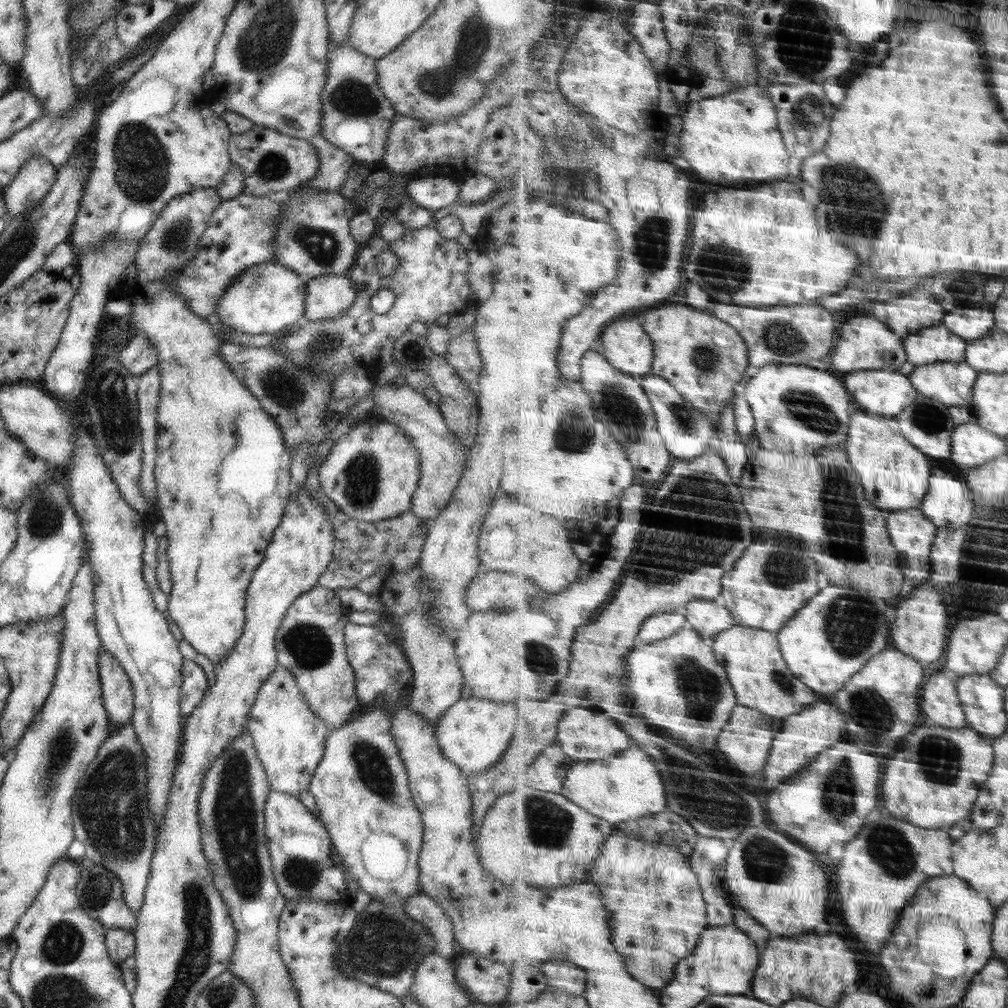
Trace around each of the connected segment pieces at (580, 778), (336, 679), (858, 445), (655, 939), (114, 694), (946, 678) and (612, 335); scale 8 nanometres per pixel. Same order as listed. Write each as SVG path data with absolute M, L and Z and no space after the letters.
M634 743L616 756L577 763L570 769L562 793L612 824L652 816L669 808L668 788L664 786L664 778L656 762L646 749Z
M312 587L289 607L275 634L277 664L292 673L310 710L330 729L349 721L358 708L355 676L347 659L344 626L351 610L344 606L335 590Z
M858 412L853 416L846 447L860 474L868 500L886 512L921 509L930 494L930 458L914 446L901 429L898 418Z
M626 832L610 836L590 876L592 882L605 894L613 927L613 943L625 956L627 969L637 980L661 993L676 980L676 970L686 958L692 956L710 924L710 907L701 885L700 876L694 872L691 857L669 844L630 838Z
M106 649L98 653L103 705L111 722L130 725L133 717L133 690L122 665Z
M940 672L926 683L922 706L930 723L962 729L969 726L957 681L951 672Z
M642 320L616 321L602 335L603 347L616 368L636 375L650 375L654 364L653 337L646 332Z

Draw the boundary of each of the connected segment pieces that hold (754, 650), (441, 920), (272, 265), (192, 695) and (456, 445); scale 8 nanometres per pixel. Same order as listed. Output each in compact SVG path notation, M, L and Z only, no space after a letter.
M736 625L721 632L711 643L718 660L729 672L730 680L738 692L740 705L760 709L764 714L783 721L820 702L818 691L800 680L786 662L779 633L760 627Z
M416 893L408 897L403 910L415 921L423 924L433 936L433 948L448 960L453 960L459 953L453 933L453 924L444 909L426 893Z
M276 260L254 264L254 266L245 268L238 273L234 284L226 288L215 306L215 314L218 318L217 325L220 323L227 324L233 330L252 335L282 333L296 324L304 314L306 284L308 284L307 280L304 280L304 278L298 276L298 273L286 268Z
M184 659L182 666L179 703L181 714L189 715L205 697L204 691L208 684L208 678L202 667L192 660Z
M373 383L368 396L375 402L376 414L380 414L384 420L402 428L406 436L411 438L414 448L417 448L421 460L421 478L410 512L424 521L433 521L446 508L446 504L454 496L454 490L458 488L465 462L469 459L470 446L465 446L454 436L439 405L430 402L407 383L400 387L392 383L382 386Z

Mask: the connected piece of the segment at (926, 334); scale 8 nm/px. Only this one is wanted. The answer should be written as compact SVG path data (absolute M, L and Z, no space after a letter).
M946 326L920 331L905 338L905 342L910 362L918 366L964 362L969 351L968 340Z

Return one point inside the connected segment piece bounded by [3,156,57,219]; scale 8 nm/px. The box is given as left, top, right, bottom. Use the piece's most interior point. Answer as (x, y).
(33, 182)

